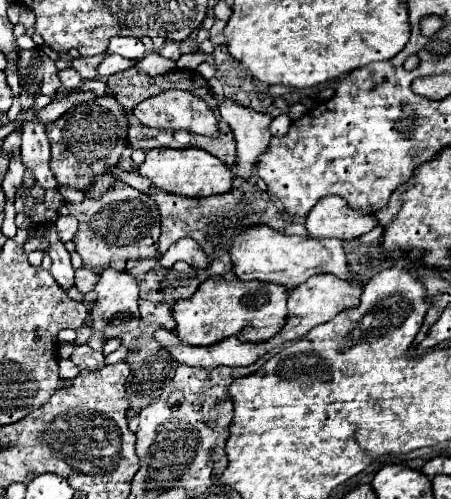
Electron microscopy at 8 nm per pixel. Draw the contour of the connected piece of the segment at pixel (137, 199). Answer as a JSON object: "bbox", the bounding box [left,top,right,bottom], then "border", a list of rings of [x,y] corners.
{"bbox":[58,182,160,268],"border":[[[118,182],[104,196],[84,200],[80,204],[64,204],[58,214],[76,216],[80,226],[74,236],[76,250],[82,256],[86,268],[106,268],[116,260],[142,260],[158,258],[160,238],[160,212],[152,196],[138,192],[136,188]]]}

